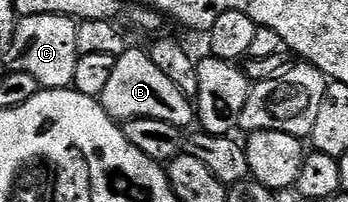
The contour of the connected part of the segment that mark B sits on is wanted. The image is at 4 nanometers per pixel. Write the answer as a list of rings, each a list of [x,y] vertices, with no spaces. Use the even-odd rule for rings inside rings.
[[[127,48],[123,54],[117,55],[116,68],[112,68],[112,76],[108,80],[108,85],[104,88],[100,101],[103,108],[110,113],[110,117],[115,120],[151,118],[152,120],[164,120],[173,126],[186,128],[189,127],[189,122],[193,123],[196,118],[195,103],[186,98],[184,92],[180,92],[180,88],[176,88],[176,84],[172,84],[172,80],[168,80],[168,76],[164,76],[164,72],[160,72],[160,68],[156,68],[156,64],[151,60],[145,49]]]

